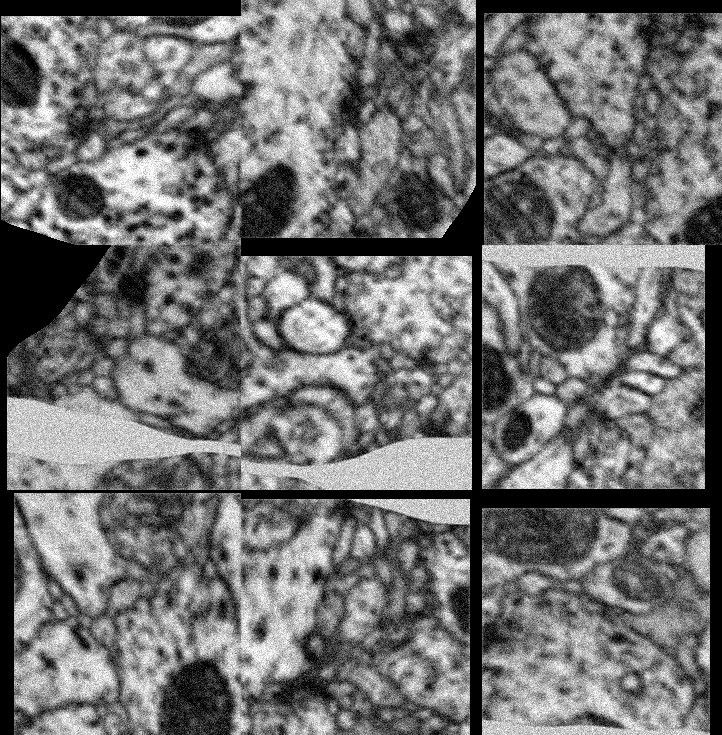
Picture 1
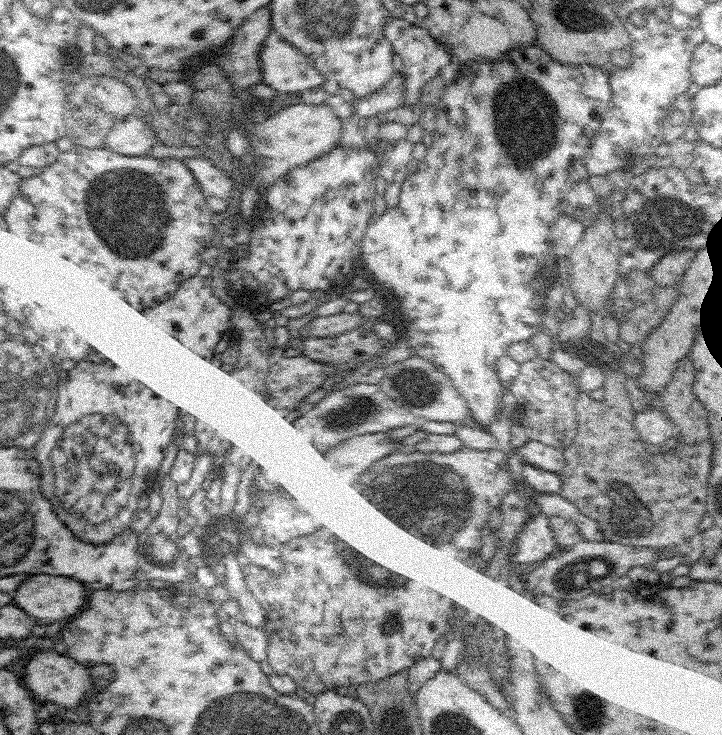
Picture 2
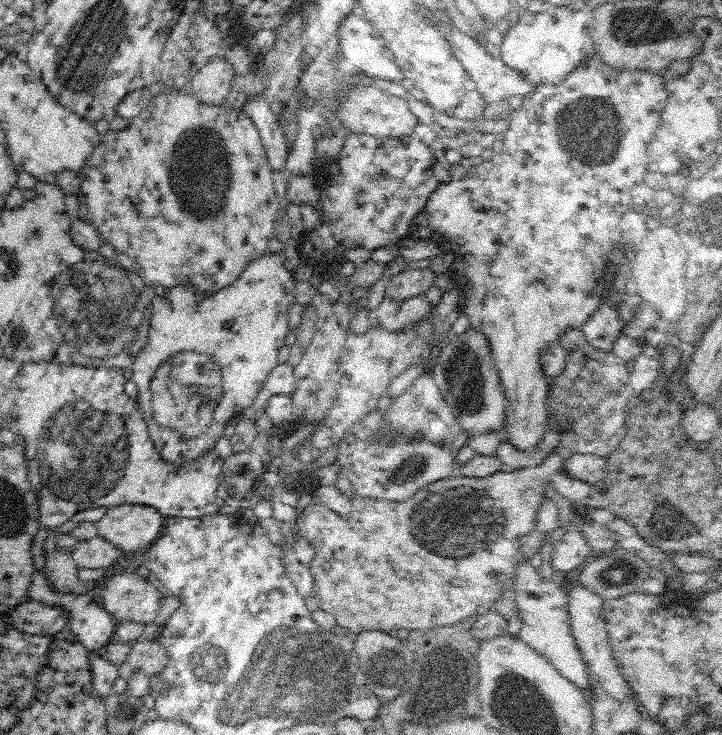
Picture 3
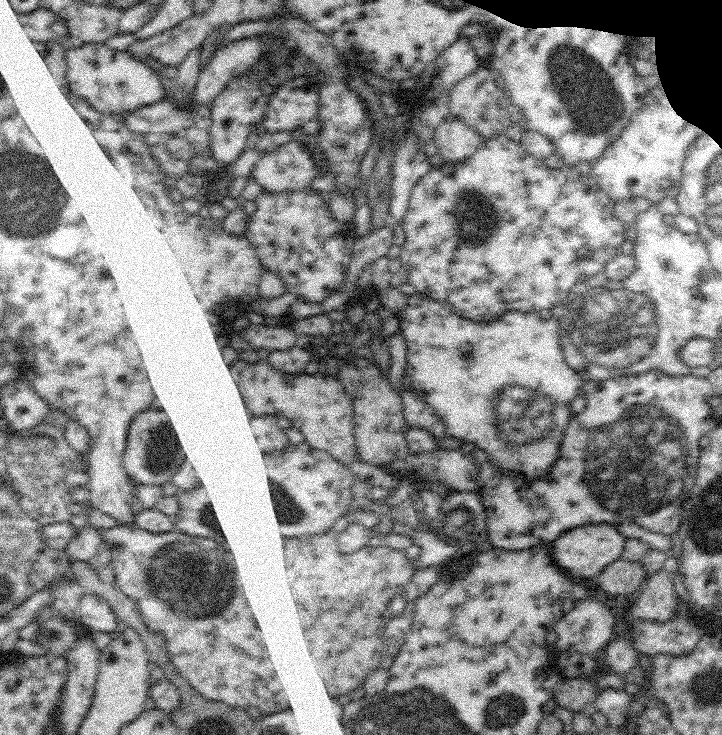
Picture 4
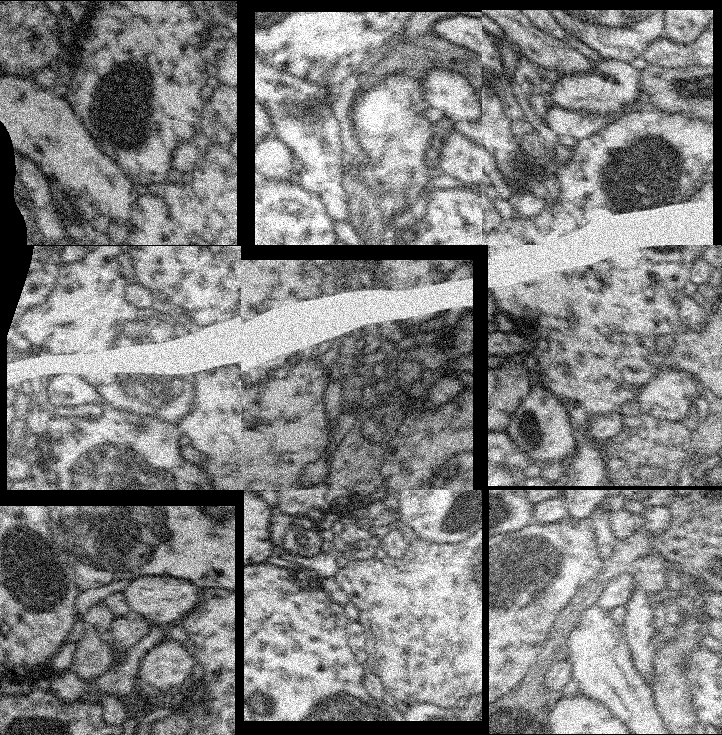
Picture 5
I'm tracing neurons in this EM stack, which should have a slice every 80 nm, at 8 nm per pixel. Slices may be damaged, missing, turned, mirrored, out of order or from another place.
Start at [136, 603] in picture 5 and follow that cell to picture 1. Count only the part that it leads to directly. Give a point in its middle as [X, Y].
[309, 327]

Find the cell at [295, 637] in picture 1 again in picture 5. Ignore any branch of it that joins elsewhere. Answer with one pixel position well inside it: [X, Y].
[247, 446]

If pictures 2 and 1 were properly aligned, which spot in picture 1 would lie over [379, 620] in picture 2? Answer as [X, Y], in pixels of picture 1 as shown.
[620, 687]

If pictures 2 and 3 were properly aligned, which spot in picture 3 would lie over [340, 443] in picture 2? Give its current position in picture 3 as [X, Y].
[401, 455]

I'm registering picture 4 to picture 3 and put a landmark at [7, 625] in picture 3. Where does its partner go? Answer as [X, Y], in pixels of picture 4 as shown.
[706, 647]

